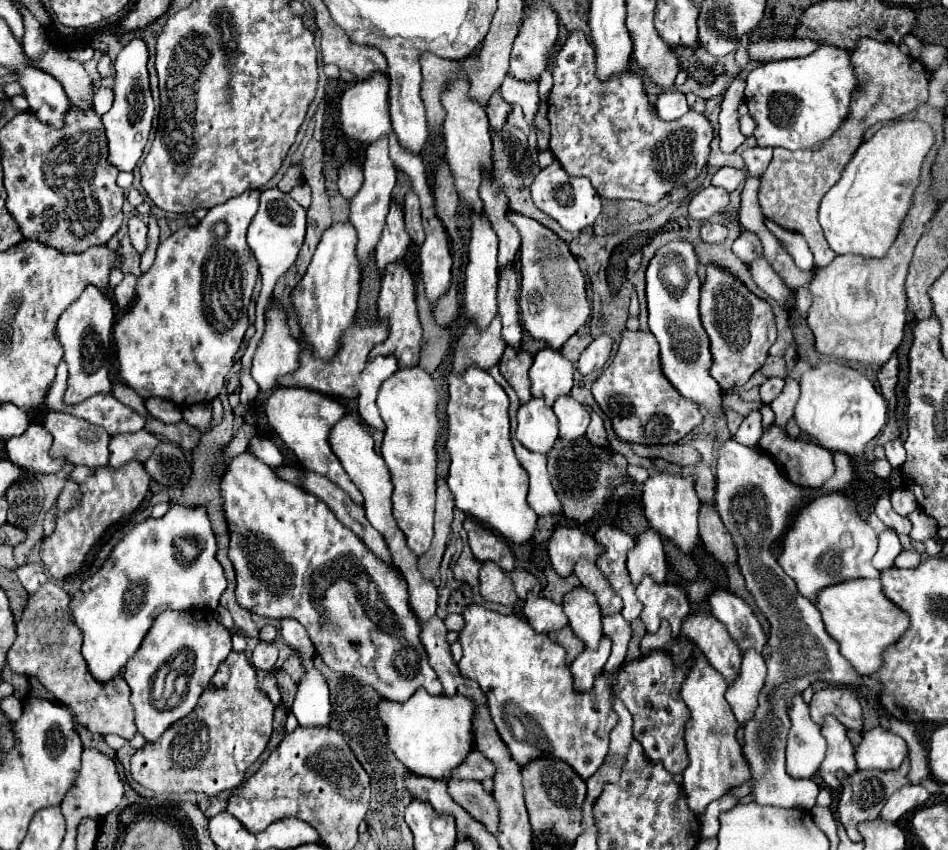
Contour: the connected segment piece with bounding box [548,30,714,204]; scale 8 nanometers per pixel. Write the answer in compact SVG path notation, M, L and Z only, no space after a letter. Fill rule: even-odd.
M574 30L554 62L554 86L548 96L548 120L550 120L550 150L562 168L570 176L586 176L602 198L610 200L642 200L656 204L664 194L688 186L706 166L710 154L710 142L714 138L712 124L704 114L690 110L680 120L664 122L656 114L656 106L650 104L646 94L644 76L632 70L622 72L608 82L596 78L596 50L582 30Z

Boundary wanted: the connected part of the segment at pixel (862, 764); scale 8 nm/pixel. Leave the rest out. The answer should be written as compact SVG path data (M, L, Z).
M882 726L862 732L860 744L854 748L854 758L858 768L892 770L900 766L906 756L908 756L906 742L898 734Z

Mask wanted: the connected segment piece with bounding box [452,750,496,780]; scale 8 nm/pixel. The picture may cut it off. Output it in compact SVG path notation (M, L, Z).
M474 750L472 754L468 754L464 766L460 766L460 770L456 770L456 774L452 774L452 778L472 778L472 780L484 780L488 776L496 774L496 766L494 762L488 762L488 758Z

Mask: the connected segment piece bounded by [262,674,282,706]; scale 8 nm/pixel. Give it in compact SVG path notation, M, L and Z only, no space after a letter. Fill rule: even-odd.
M266 674L264 680L262 680L262 690L270 696L270 700L274 702L274 706L280 706L282 704L282 698L280 698L280 692L276 688L276 676L274 674Z

